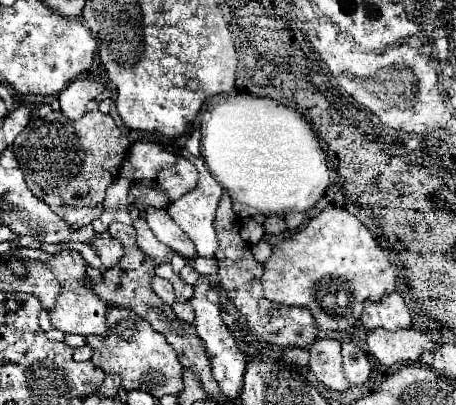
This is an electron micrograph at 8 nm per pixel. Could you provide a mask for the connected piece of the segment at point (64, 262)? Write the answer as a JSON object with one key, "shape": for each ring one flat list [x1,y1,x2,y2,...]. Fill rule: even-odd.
{"shape":[[62,251,48,263,50,263,50,269,54,271,56,279,62,283,62,293,56,301,54,311,50,313,52,325,56,329,60,329,62,333,76,333,76,335,82,335,82,337,88,337,88,335,106,337,108,335,108,325,106,325,108,307,84,285,86,263,84,263,82,255,78,251]]}

